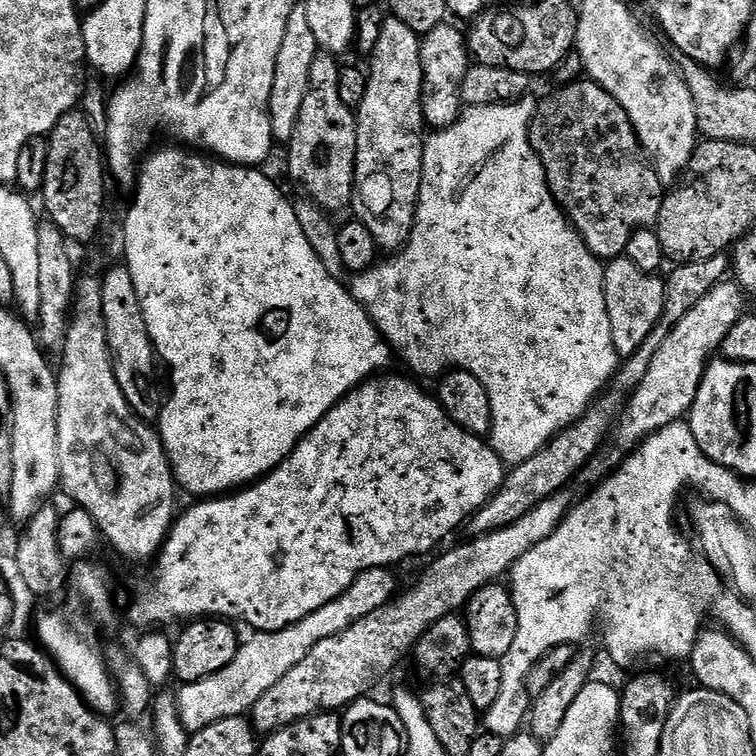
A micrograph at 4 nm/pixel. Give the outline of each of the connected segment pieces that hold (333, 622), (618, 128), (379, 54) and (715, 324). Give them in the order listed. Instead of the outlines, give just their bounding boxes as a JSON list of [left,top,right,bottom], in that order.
[[178,567,397,733],[532,78,666,262],[356,18,426,250],[618,282,745,449]]

